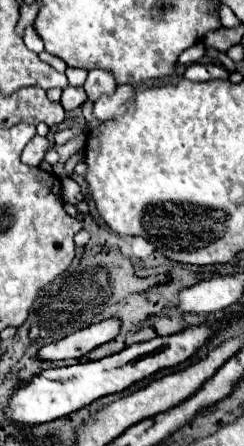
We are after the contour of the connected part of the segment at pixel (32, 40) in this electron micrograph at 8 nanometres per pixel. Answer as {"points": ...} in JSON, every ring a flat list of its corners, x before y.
{"points":[[28,26,28,28,26,28,26,32,24,32,22,40,24,40,26,48,28,48,28,50,32,50,32,52,36,52,36,54,40,54,40,52,44,50,42,40,40,40,40,36,36,34,36,30,34,30,32,26]]}

